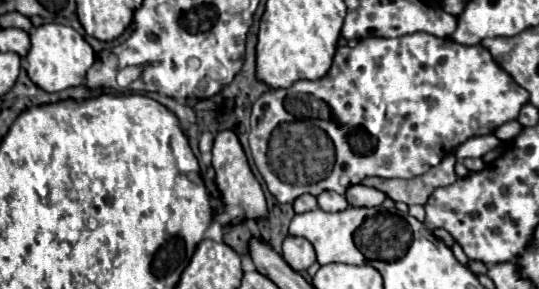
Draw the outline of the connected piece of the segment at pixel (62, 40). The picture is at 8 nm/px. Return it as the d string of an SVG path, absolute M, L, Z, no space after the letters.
M44 24L30 30L30 40L32 48L26 56L26 72L38 88L46 92L62 92L66 88L84 84L86 70L94 64L96 56L88 42L74 28L64 24Z

